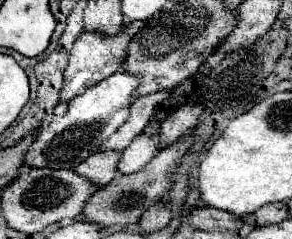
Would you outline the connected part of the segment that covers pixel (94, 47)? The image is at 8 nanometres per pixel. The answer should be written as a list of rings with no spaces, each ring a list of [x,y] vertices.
[[[83,32],[77,42],[73,44],[71,56],[69,56],[69,64],[65,68],[65,76],[63,76],[63,88],[59,94],[59,102],[71,102],[75,96],[83,94],[87,88],[95,86],[97,82],[101,82],[103,78],[115,74],[125,58],[125,50],[129,44],[131,36],[127,36],[125,32],[119,32],[111,38],[103,38],[99,34],[91,34],[91,32]]]

